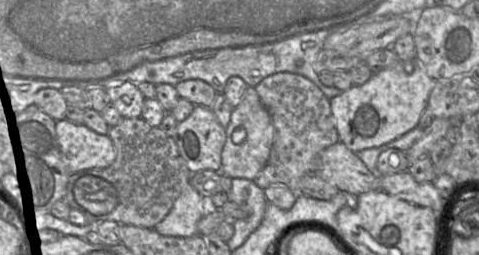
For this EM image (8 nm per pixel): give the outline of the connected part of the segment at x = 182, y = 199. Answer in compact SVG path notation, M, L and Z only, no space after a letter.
M189 183L183 189L181 195L175 201L170 212L155 226L155 230L163 236L174 237L191 237L198 235L198 222L210 210L217 210L217 208L210 207L210 197L200 195Z

